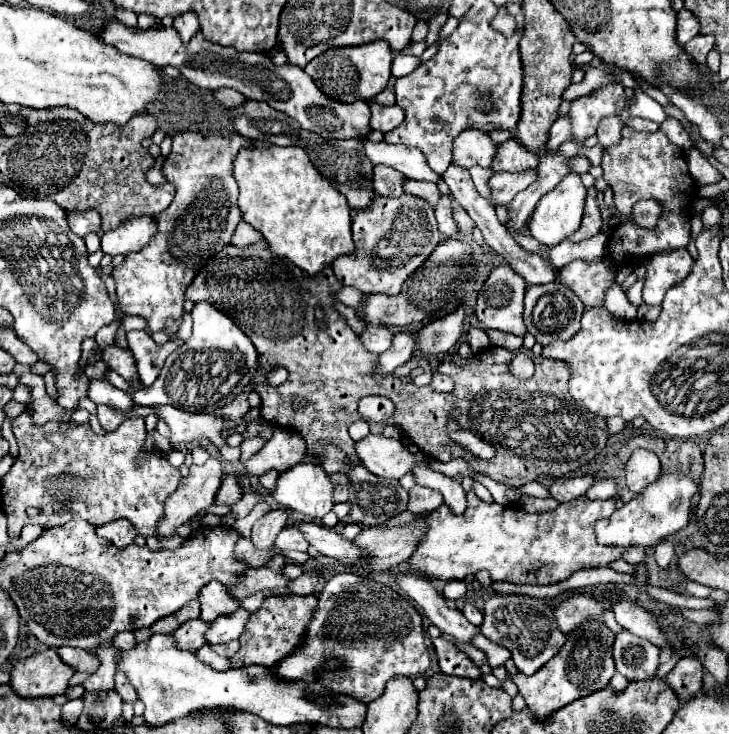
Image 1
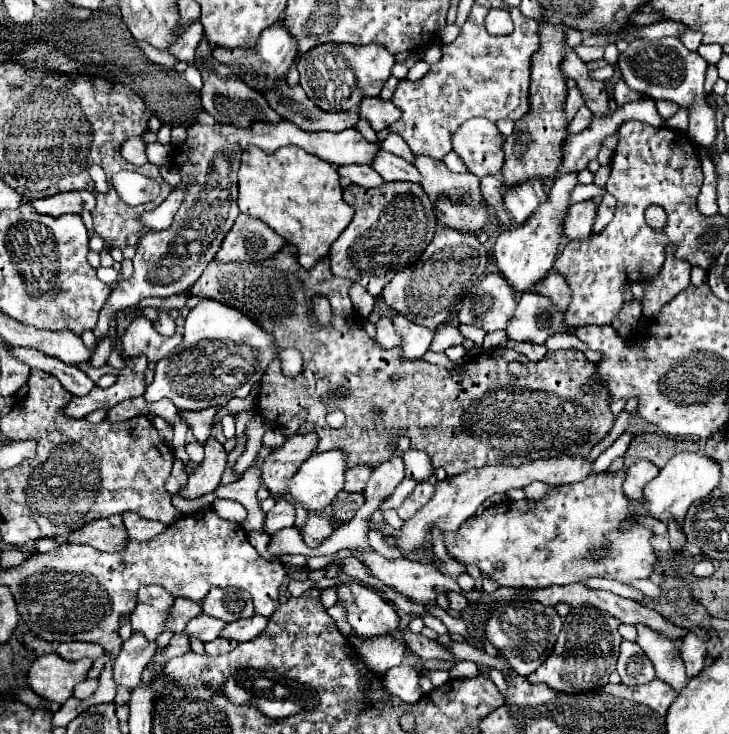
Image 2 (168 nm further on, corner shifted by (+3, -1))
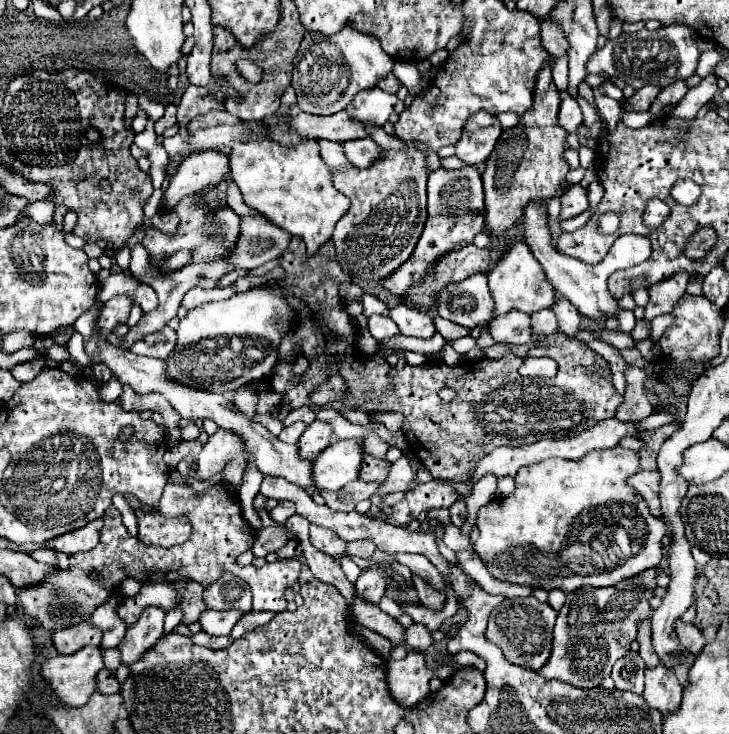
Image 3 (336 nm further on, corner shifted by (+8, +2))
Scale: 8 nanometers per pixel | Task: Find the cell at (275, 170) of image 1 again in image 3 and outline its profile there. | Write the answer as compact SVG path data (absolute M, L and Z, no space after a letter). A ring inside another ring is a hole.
M260 140L260 142L238 142L232 146L230 152L230 170L232 170L232 180L240 188L244 196L244 204L266 216L272 224L284 228L292 236L300 236L306 242L306 254L312 256L318 252L322 244L326 244L332 236L332 230L336 222L348 212L350 200L338 192L332 184L332 170L324 160L320 160L318 152L318 142L308 140L306 144L298 144L294 148L284 148L276 142L270 140Z

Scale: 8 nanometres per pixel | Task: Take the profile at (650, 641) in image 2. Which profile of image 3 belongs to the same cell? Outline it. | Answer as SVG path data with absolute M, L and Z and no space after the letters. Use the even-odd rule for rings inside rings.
M658 664L656 668L646 670L646 688L642 696L650 708L656 708L666 716L680 706L682 688L676 676L672 676L664 664Z

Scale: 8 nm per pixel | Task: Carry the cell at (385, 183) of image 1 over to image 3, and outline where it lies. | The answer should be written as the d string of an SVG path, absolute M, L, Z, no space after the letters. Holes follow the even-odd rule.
M318 140L320 144L320 156L322 160L332 168L344 168L344 164L350 164L348 158L344 158L344 150L340 142L330 142L330 140Z

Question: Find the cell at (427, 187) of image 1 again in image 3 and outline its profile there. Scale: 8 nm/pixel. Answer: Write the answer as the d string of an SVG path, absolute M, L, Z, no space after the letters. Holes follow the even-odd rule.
M360 138L360 140L346 140L344 144L346 158L358 166L358 168L370 168L380 160L380 152L384 152L372 138Z

